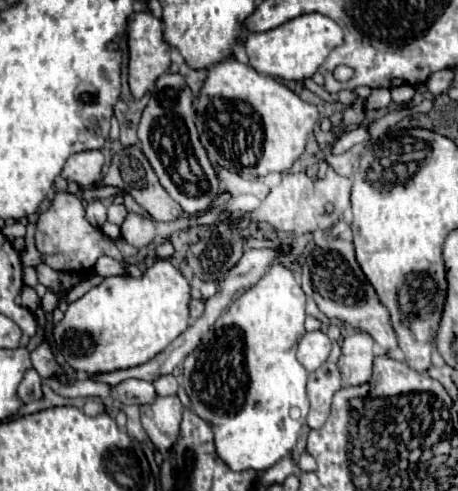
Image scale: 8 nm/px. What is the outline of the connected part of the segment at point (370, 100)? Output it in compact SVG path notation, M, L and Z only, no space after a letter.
M374 89L370 97L364 99L364 109L366 111L378 111L390 105L390 91L388 89Z

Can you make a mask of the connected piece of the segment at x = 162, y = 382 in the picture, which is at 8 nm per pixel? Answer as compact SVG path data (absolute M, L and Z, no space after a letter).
M162 375L154 379L152 385L158 395L176 395L176 389L178 389L178 381L172 375Z

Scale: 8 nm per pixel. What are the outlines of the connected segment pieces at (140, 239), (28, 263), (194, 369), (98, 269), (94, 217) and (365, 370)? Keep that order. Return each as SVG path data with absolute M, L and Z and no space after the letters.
M128 213L124 225L122 225L122 237L134 245L136 249L142 249L154 241L156 227L154 221L148 217L142 217L138 213Z
M27 224L26 237L24 237L24 239L26 239L26 249L24 249L24 253L20 255L24 267L34 267L34 269L42 263L42 253L40 253L40 251L36 249L36 245L34 245L35 228L35 224Z
M274 263L256 285L230 303L230 307L216 319L214 327L202 337L202 343L184 361L182 385L190 397L192 411L208 421L214 433L216 451L232 471L266 471L278 459L292 453L296 441L305 440L311 430L306 423L308 371L296 359L298 337L306 333L304 309L306 295L296 283L294 273L288 267Z
M102 256L98 259L94 266L94 270L98 275L104 278L127 274L140 278L143 275L143 272L136 265L129 263L123 264L107 256Z
M94 199L86 205L86 219L90 223L94 223L94 227L102 227L102 223L106 223L106 207Z
M358 331L342 341L342 355L338 359L338 369L342 373L344 385L362 385L370 381L372 361L374 361L374 339Z

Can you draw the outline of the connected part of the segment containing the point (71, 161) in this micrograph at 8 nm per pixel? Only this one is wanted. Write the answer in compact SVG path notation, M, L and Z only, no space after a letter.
M82 151L74 153L68 157L62 177L66 181L74 181L80 187L92 187L96 185L102 177L102 165L104 165L104 155L100 151Z

